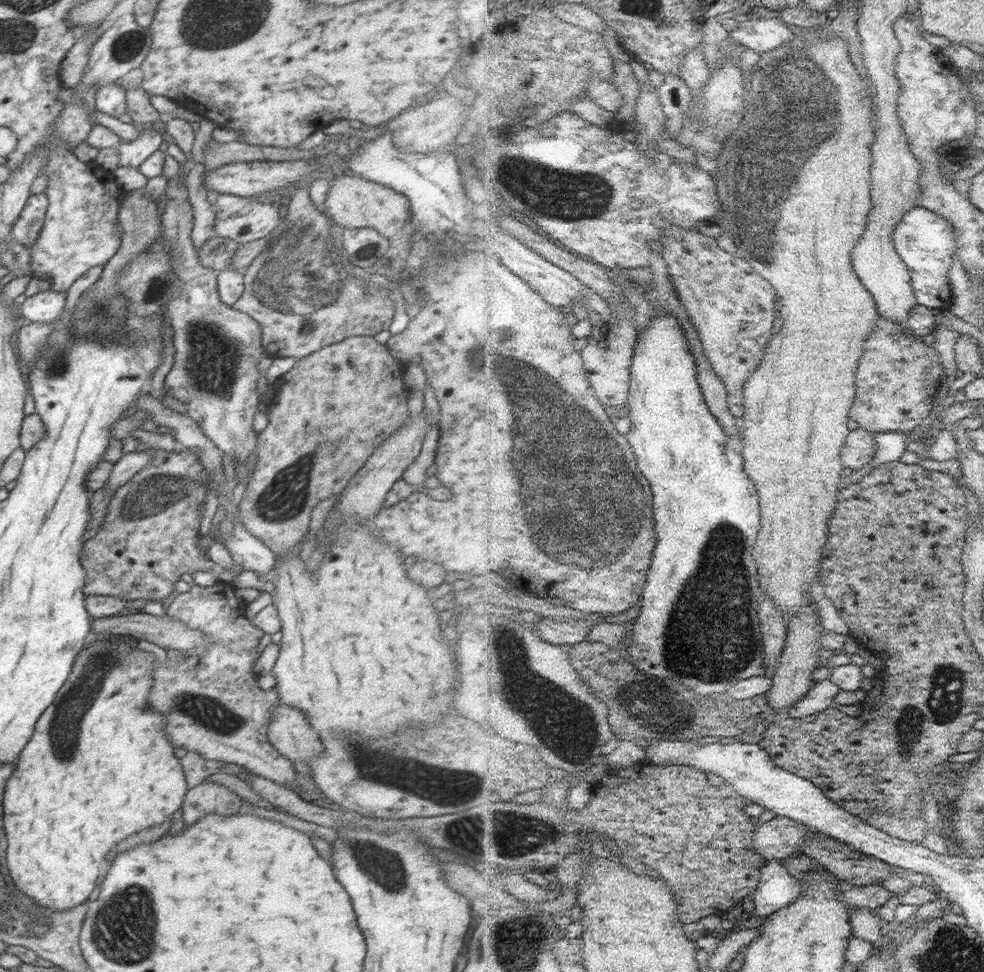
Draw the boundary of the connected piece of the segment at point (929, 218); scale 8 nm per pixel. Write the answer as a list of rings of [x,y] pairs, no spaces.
[[[918,206],[905,214],[898,224],[895,241],[898,252],[913,272],[912,280],[919,303],[929,309],[947,307],[951,300],[949,270],[952,269],[953,254],[956,253],[951,224],[943,216]]]

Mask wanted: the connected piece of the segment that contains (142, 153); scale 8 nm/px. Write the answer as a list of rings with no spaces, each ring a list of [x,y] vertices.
[[[151,126],[142,127],[138,138],[117,146],[119,149],[120,167],[138,168],[151,154],[154,154],[162,144],[162,136]]]

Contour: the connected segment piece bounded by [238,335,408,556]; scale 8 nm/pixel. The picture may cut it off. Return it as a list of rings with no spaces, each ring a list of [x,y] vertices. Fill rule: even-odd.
[[[356,335],[298,359],[285,375],[274,382],[275,398],[268,410],[270,419],[267,427],[257,433],[256,470],[238,505],[246,531],[260,539],[277,556],[303,540],[311,523],[310,512],[318,508],[318,503],[342,493],[377,448],[405,426],[408,418],[407,389],[399,382],[405,366],[373,336]]]

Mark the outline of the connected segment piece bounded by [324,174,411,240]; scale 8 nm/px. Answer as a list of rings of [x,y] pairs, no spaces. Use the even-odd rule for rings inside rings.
[[[355,174],[356,188],[350,188],[348,194],[334,192],[332,185],[324,203],[325,210],[330,214],[339,229],[343,228],[373,228],[377,230],[384,238],[390,238],[400,232],[402,229],[408,229],[409,218],[411,217],[408,210],[408,202],[400,192],[392,190],[379,182],[366,180]]]

